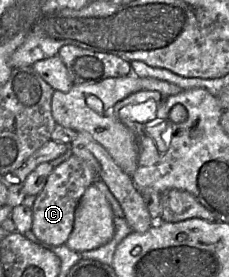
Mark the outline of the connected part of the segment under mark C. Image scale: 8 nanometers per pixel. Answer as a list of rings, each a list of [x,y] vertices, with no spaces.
[[[74,155],[54,167],[32,207],[32,231],[41,245],[64,245],[73,230],[75,211],[85,191],[98,179],[94,167]]]

